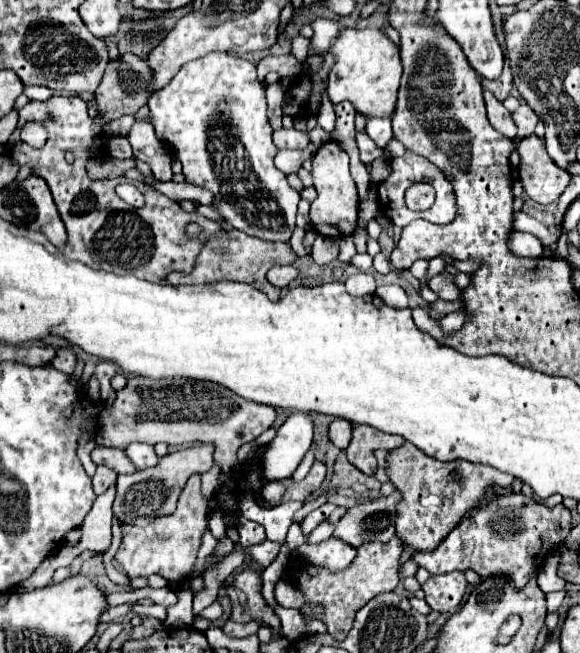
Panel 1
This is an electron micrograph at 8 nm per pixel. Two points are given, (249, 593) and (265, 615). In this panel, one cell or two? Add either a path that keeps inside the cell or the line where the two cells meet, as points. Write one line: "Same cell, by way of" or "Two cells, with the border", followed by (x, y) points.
Same cell, by way of (259, 603)

